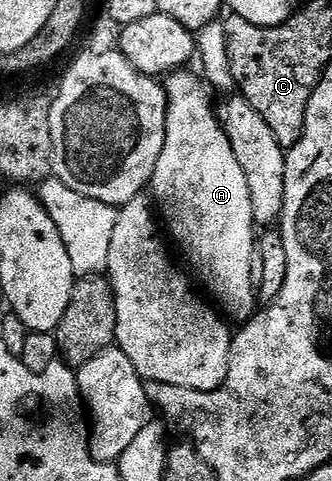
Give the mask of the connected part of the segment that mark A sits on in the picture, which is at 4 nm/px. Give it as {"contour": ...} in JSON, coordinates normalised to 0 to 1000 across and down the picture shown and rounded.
{"contour":[[[536,148],[491,177],[503,204],[497,222],[503,264],[491,314],[479,322],[479,339],[467,339],[455,401],[461,393],[458,407],[467,412],[482,457],[515,501],[521,491],[518,507],[524,511],[533,507],[545,516],[548,530],[569,541],[566,557],[578,574],[617,590],[614,607],[705,669],[714,665],[714,672],[735,672],[762,657],[780,634],[780,617],[768,607],[768,528],[780,509],[768,499],[768,484],[762,493],[768,466],[759,451],[756,401],[747,395],[744,366],[735,364],[732,347],[708,326],[675,264],[657,249],[648,208],[642,210],[639,202],[645,195],[633,179],[590,150],[587,154],[569,150]]]}

